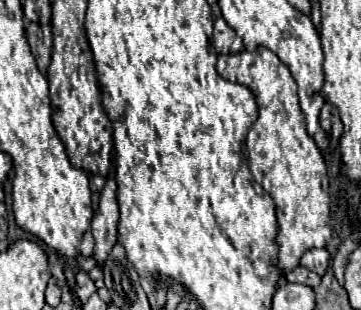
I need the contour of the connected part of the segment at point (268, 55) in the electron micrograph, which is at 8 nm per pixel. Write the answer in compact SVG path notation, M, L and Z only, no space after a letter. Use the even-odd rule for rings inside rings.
M257 48L255 52L239 52L239 54L231 54L231 56L221 56L221 74L223 78L227 78L229 72L229 80L235 80L243 86L247 86L255 98L257 98L257 106L259 106L259 118L253 122L249 134L247 134L247 152L249 152L249 170L253 174L253 178L271 194L271 198L275 200L277 206L277 224L279 224L279 232L277 232L277 246L279 246L279 254L277 254L277 268L281 272L281 280L283 274L297 268L299 266L299 258L311 250L311 248L323 248L327 244L327 240L331 238L331 196L329 196L329 180L327 180L327 166L325 160L315 144L315 140L307 134L305 130L305 114L299 106L299 96L297 96L297 84L289 72L289 68L277 58L277 54L273 54L269 48Z

